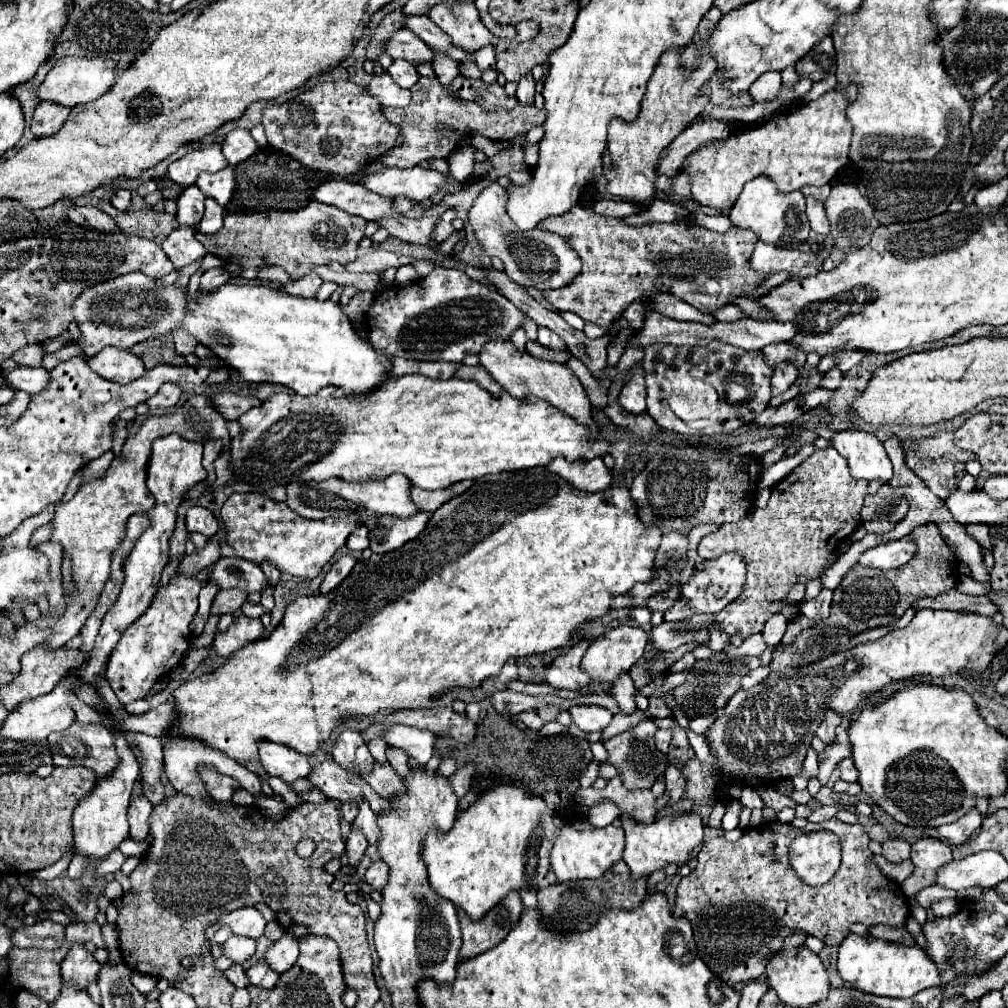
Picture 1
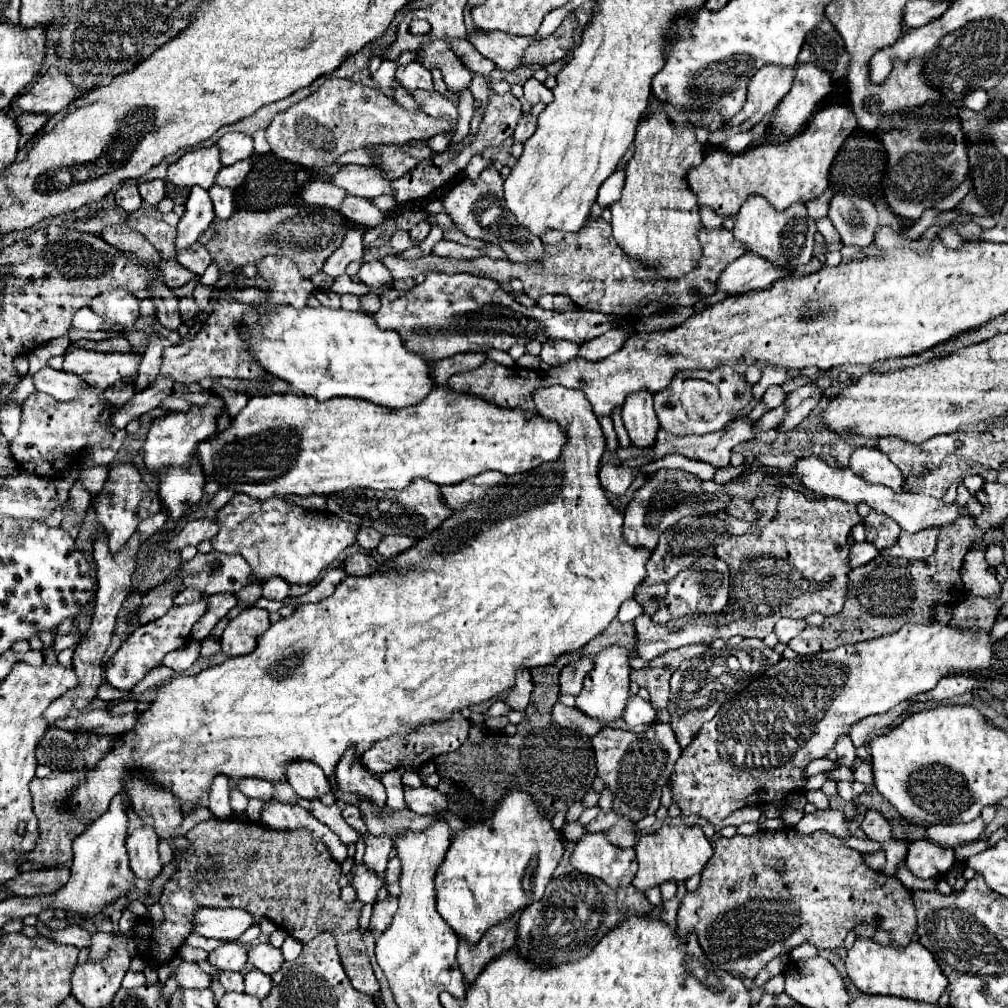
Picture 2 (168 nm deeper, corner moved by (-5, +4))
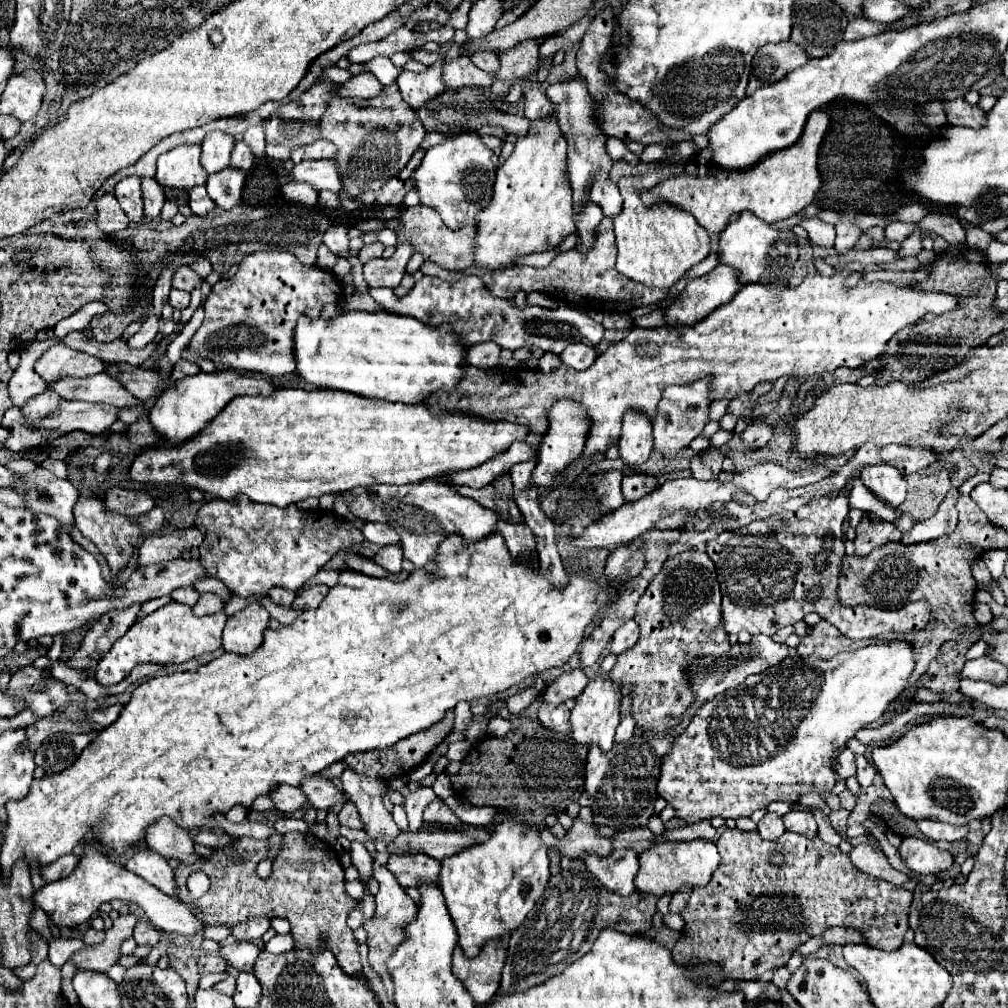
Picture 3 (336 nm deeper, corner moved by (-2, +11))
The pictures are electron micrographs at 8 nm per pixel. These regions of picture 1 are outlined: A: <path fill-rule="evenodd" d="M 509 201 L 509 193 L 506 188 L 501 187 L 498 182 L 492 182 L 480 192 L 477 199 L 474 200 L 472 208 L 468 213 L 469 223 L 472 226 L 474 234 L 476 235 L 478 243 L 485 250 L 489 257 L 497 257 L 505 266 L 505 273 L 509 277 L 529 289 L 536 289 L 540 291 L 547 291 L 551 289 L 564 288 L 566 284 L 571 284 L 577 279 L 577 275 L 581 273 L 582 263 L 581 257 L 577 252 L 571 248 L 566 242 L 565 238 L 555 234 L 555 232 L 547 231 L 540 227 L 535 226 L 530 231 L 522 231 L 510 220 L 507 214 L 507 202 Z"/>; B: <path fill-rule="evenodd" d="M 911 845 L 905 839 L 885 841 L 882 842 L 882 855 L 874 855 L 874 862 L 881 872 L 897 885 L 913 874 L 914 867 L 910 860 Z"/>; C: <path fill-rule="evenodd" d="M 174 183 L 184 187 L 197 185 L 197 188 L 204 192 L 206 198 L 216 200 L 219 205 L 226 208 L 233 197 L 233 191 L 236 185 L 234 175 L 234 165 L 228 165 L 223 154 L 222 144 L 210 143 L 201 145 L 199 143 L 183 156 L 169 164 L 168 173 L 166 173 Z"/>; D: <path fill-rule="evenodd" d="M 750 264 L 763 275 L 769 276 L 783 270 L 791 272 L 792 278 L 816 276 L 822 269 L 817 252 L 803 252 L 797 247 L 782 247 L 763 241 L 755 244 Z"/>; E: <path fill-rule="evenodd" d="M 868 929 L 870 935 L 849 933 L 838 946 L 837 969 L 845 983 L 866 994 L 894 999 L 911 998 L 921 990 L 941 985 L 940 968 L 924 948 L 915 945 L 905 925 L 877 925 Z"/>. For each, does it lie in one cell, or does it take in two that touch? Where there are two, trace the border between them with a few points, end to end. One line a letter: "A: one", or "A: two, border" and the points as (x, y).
A: one
B: two, border (882, 855), (893, 862), (906, 858), (909, 859)
C: two, border (228, 165), (213, 172), (204, 170), (194, 181), (195, 184)
D: one
E: two, border (870, 935), (872, 934), (884, 940), (914, 945)

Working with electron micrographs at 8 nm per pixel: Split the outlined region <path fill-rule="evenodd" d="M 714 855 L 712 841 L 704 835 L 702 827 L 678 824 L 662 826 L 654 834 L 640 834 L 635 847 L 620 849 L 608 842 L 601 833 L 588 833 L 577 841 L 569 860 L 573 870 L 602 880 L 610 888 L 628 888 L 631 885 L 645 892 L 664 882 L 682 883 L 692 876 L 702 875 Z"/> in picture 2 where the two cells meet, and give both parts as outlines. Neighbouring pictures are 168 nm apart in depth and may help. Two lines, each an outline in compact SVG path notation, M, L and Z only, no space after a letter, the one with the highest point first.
M678 824L662 826L654 834L640 834L635 843L638 871L632 886L639 892L645 892L664 882L682 883L692 876L702 875L710 858L714 855L712 841L704 835L702 827Z
M601 833L580 838L569 860L574 871L602 880L613 889L630 887L638 871L635 847L614 847Z

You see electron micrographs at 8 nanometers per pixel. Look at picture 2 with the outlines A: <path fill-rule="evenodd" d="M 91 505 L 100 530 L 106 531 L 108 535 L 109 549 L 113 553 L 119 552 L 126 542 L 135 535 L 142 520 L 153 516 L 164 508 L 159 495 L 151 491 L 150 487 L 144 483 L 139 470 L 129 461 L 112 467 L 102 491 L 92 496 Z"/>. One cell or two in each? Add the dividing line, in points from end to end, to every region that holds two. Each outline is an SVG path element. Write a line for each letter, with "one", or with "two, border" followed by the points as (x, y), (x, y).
A: one

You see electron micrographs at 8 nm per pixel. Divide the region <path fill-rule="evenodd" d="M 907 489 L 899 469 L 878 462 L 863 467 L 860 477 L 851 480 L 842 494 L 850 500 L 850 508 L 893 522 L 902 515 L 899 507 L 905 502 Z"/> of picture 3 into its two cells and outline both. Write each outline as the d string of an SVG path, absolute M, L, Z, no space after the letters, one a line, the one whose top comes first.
M878 462L863 467L860 479L875 496L892 508L899 508L905 502L908 484L899 469Z
M860 477L851 480L850 484L844 488L842 494L850 500L850 508L861 509L861 511L875 514L884 521L895 521L900 517L901 510L892 508L875 496L868 487L861 481Z

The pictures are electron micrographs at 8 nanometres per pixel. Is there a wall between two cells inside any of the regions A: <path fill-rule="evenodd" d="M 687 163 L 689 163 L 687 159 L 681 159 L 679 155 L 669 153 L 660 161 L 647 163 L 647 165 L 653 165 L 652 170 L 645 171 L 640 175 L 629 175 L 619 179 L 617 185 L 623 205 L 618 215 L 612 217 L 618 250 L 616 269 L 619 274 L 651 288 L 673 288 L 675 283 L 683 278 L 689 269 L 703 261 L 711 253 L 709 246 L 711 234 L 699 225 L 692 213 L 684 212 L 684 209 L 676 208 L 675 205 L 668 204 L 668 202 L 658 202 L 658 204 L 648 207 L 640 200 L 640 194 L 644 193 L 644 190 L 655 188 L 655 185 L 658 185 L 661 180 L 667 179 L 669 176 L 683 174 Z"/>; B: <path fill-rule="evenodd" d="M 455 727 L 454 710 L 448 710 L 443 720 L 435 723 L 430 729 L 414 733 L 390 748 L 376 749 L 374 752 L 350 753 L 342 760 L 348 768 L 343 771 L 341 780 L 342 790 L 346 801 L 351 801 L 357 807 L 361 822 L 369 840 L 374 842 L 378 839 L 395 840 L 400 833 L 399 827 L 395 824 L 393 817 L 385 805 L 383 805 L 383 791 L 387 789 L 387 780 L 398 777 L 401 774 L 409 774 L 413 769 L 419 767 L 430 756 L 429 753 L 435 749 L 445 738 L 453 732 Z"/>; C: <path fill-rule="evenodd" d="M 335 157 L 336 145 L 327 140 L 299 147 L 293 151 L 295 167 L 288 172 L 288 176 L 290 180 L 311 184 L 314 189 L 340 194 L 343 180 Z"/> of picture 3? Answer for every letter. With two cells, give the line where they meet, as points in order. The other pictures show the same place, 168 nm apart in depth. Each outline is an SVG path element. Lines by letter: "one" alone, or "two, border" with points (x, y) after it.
A: one
B: two, border (348, 768), (364, 775), (386, 780)
C: two, border (333, 159), (304, 159), (295, 164)

